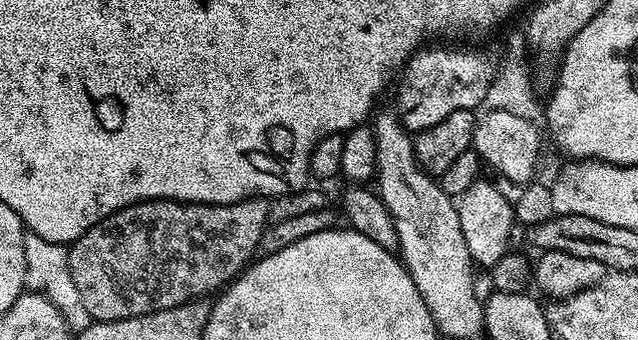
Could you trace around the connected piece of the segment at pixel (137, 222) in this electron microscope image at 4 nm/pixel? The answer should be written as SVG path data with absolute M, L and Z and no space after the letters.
M264 198L239 200L233 204L143 200L102 218L102 222L90 226L90 230L68 248L70 278L74 278L74 286L78 286L89 317L96 322L138 318L142 314L182 306L190 300L207 297L207 292L223 289L257 255L264 229L270 223L268 205L269 201Z

